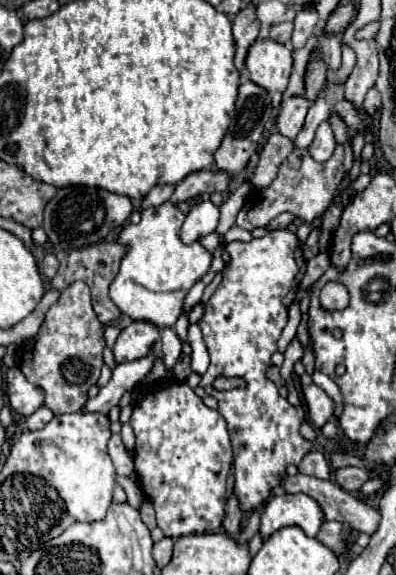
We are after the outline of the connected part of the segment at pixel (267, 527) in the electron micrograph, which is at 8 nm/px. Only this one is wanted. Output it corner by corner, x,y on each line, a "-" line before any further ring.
282,494
264,506
260,534
268,538
284,526
300,526
308,537
315,538
322,524
324,512
314,498
308,494

